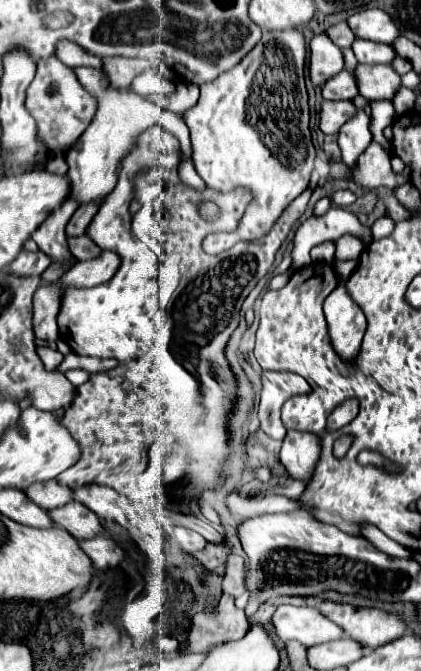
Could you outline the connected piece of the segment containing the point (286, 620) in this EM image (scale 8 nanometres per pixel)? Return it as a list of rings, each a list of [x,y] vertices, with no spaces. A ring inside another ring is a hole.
[[[280,605],[274,611],[270,623],[274,633],[282,641],[296,639],[306,647],[344,637],[344,631],[336,623],[326,619],[318,609],[312,607]]]

